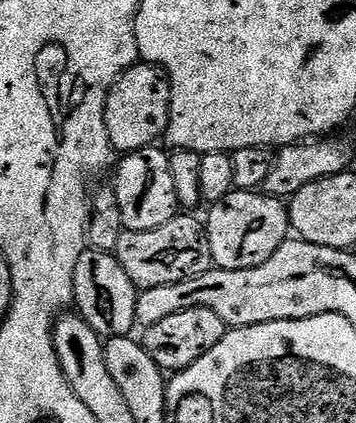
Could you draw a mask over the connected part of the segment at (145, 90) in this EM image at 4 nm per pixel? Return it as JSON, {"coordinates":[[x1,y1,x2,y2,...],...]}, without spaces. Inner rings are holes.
{"coordinates":[[148,63,132,65,121,74,107,95,105,122,109,142,121,155,156,146,165,136,170,111,169,78,156,65]]}

